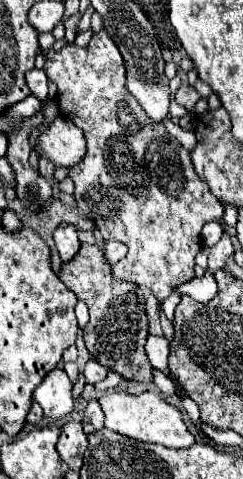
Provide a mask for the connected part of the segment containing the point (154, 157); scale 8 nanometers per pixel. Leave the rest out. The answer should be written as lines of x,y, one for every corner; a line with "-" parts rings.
105,30
95,32
87,48
77,48
75,44
71,44
71,46
65,46
61,50
53,50
53,48
43,50
43,56
45,56
45,72
47,72
49,80
57,86
57,106
59,106
61,114
67,116
73,124
77,124
83,130
85,140
87,140
87,154
83,156
83,160
79,164
71,166
71,170
69,170
69,178
75,184
75,200
77,200
81,212
95,222
95,226
99,228
99,232
101,232
101,236
105,240
119,240
119,242
125,242
129,246
129,254
113,266
113,274
117,278
121,278
121,280
127,280
127,282
137,284
137,286
149,288
155,294
155,298
159,298
163,302
171,294
171,290
175,286
179,286
183,282
189,282
195,276
193,268
195,268
195,254
201,250
201,228
207,222
223,222
223,204
209,192
209,186
195,174
189,150
183,148
181,144
177,146
177,140
173,136
169,136
165,126
155,124
149,116
145,116
143,108
139,108
139,102
131,96
131,92
125,86
125,66
123,66
121,52
119,52
119,48
115,46
115,42
109,38
109,34

